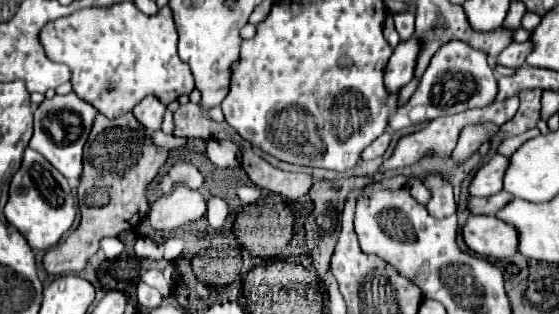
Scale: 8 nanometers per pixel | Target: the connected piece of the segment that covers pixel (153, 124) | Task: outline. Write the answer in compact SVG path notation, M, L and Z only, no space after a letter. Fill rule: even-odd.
M147 96L133 108L133 116L137 118L139 124L143 124L147 130L159 130L161 120L163 120L165 106L155 100L155 96Z

